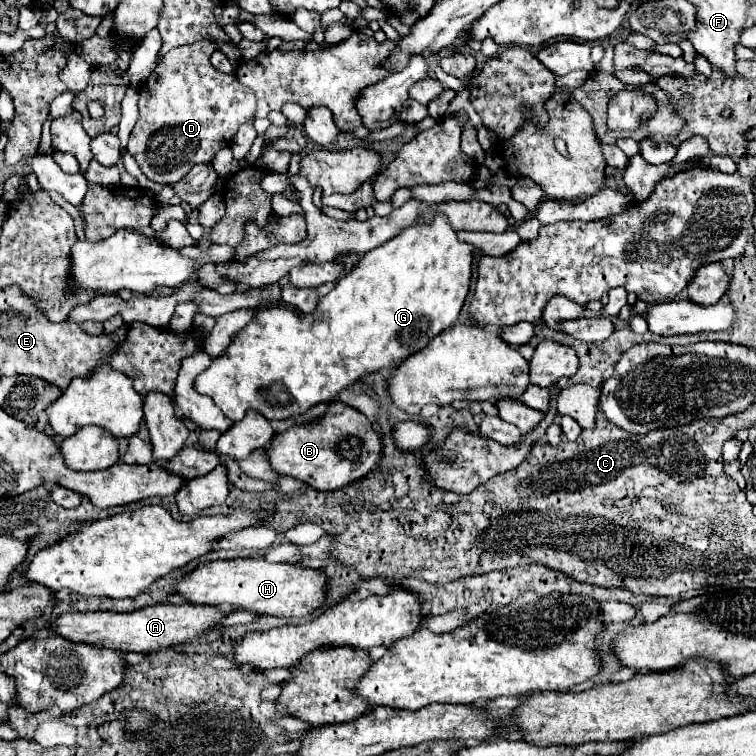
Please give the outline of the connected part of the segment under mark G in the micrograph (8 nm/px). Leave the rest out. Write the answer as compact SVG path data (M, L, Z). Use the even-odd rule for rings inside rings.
M436 211L432 223L420 219L418 225L400 231L388 243L362 255L356 269L346 273L336 287L320 299L314 313L300 319L294 309L284 305L260 309L256 317L232 337L226 351L196 377L194 389L200 395L212 397L230 421L242 421L248 409L262 413L270 421L290 419L304 415L318 403L330 403L338 391L366 377L366 373L398 365L424 349L432 337L452 327L470 289L474 251L474 245L462 243L456 237L448 217Z

